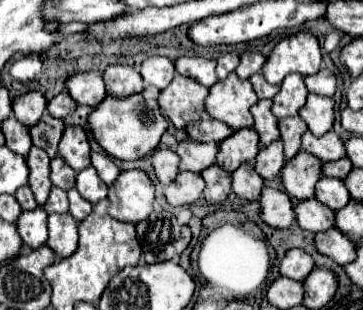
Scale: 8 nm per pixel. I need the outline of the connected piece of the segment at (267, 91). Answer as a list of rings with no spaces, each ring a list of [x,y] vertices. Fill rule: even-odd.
[[[257,73],[255,77],[251,77],[249,81],[253,83],[253,89],[255,89],[255,93],[257,93],[259,99],[273,99],[273,95],[279,91],[279,85],[267,83],[261,73]]]

